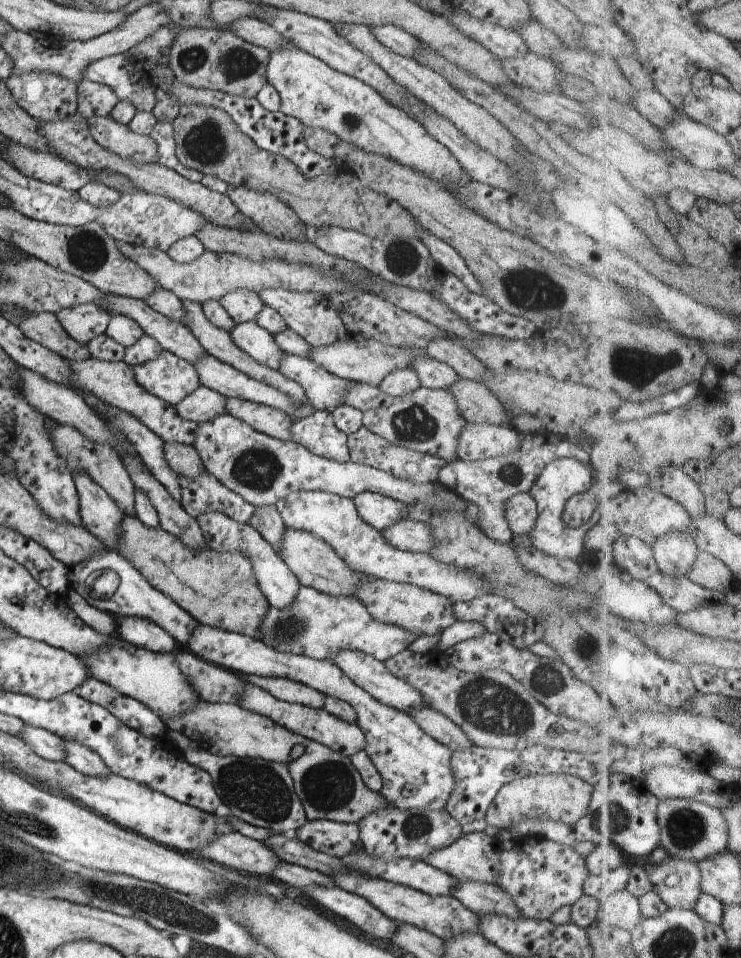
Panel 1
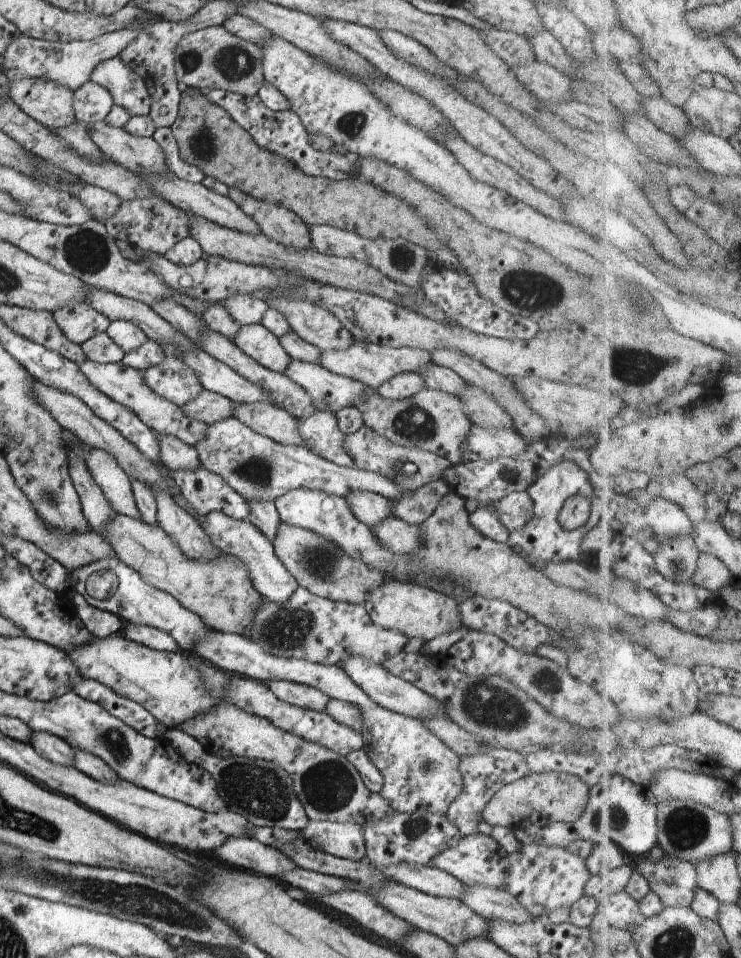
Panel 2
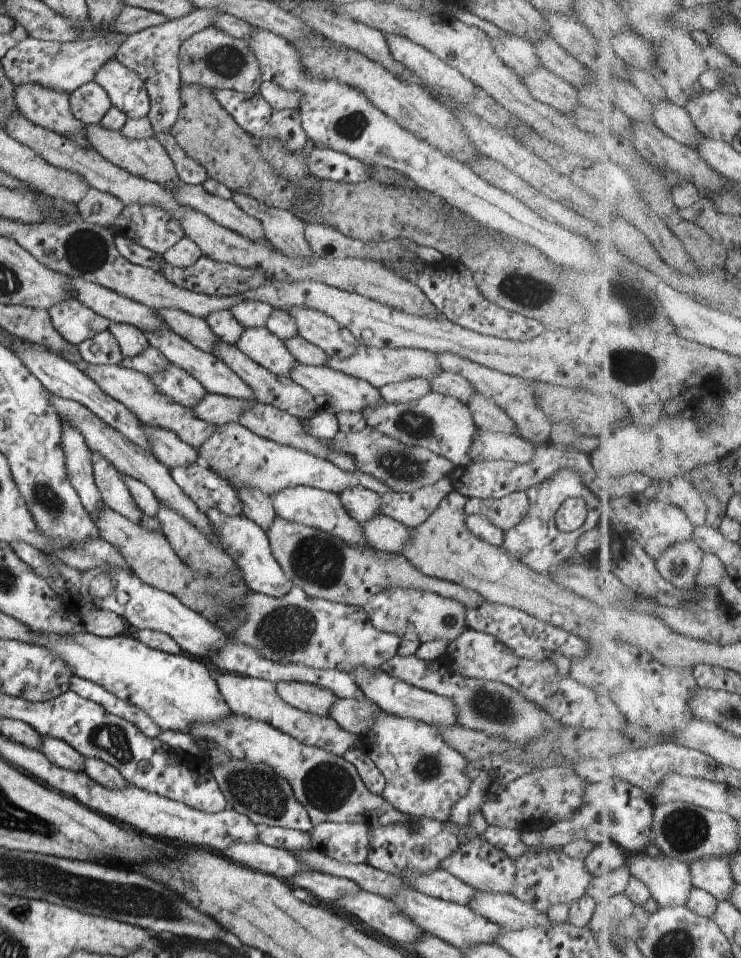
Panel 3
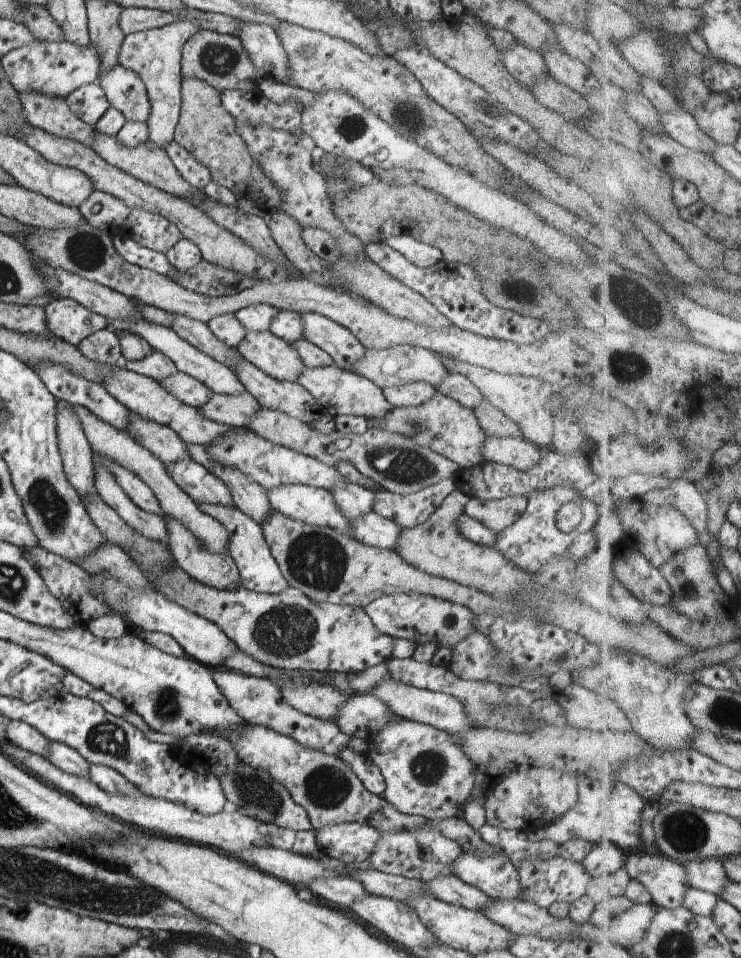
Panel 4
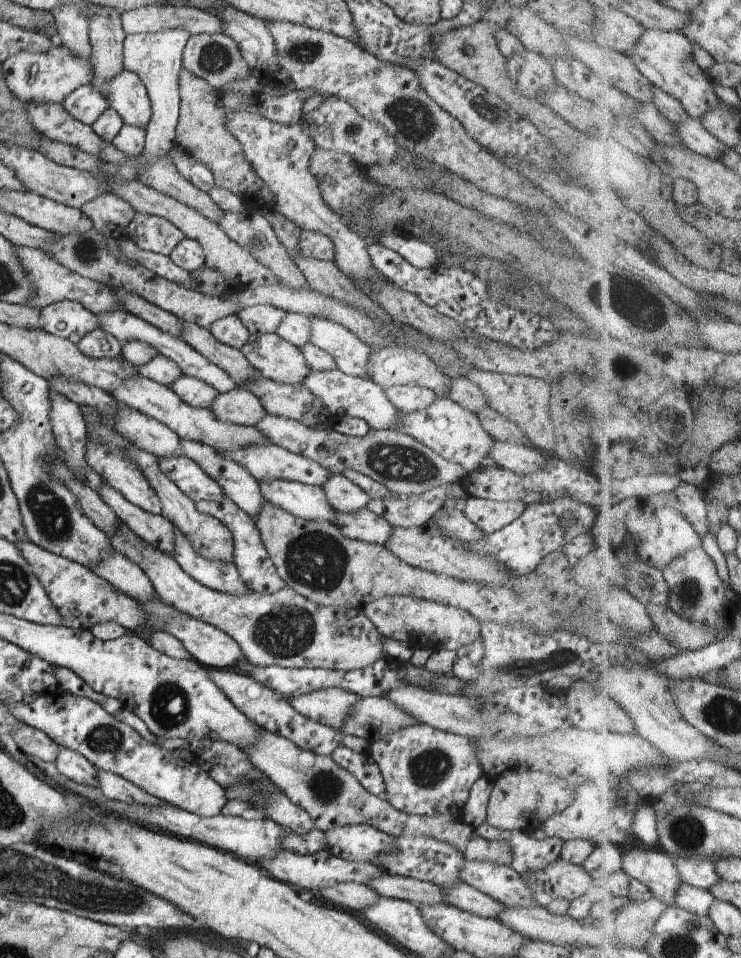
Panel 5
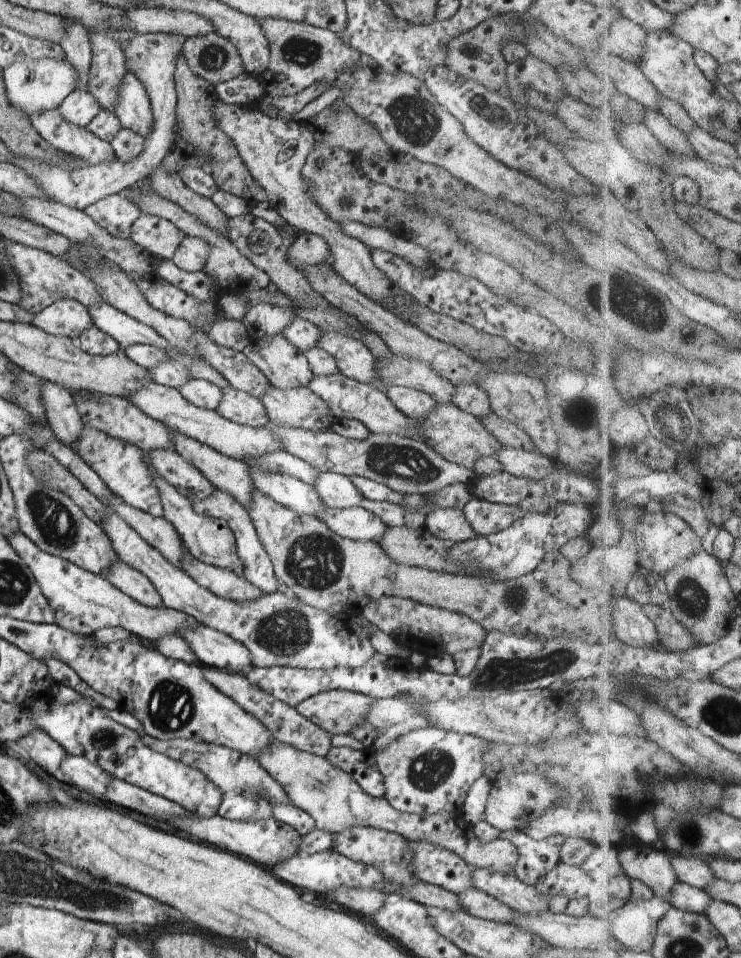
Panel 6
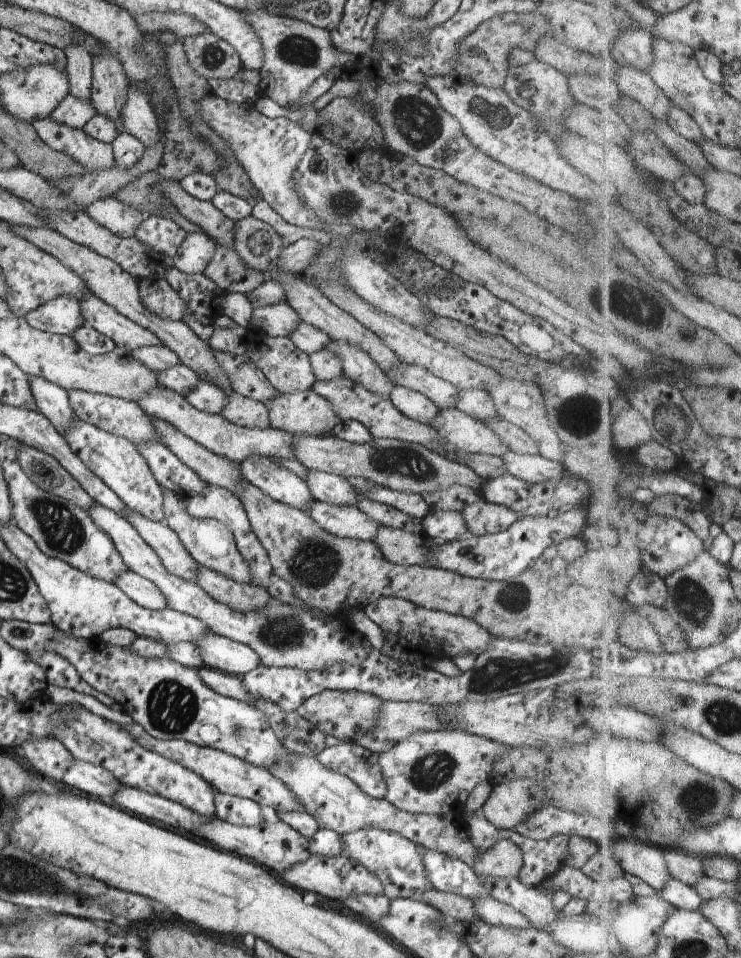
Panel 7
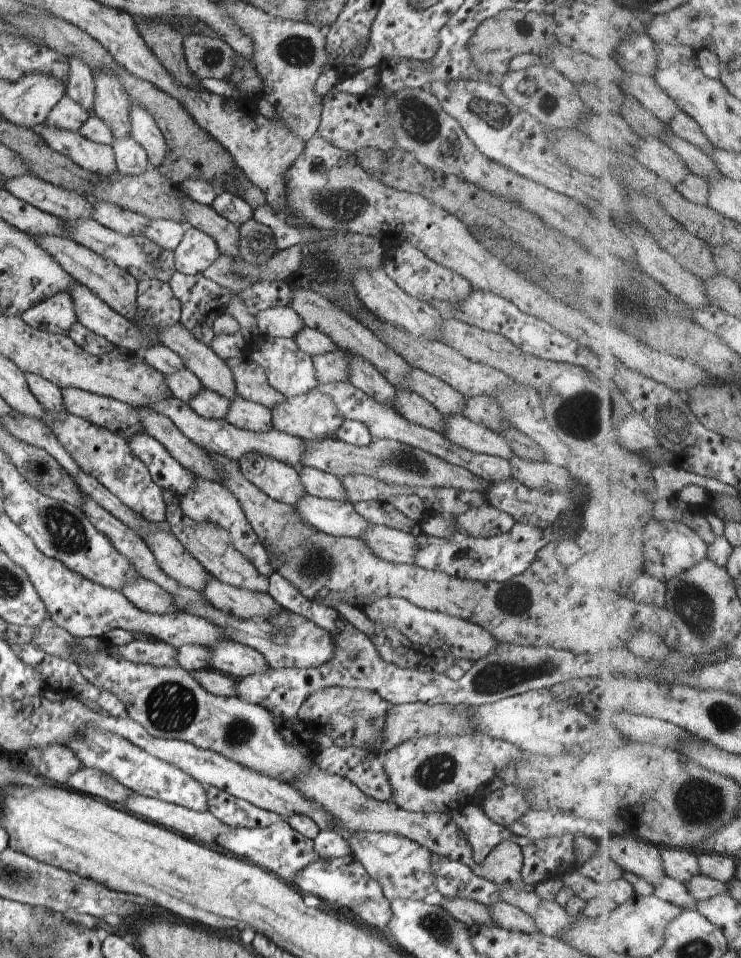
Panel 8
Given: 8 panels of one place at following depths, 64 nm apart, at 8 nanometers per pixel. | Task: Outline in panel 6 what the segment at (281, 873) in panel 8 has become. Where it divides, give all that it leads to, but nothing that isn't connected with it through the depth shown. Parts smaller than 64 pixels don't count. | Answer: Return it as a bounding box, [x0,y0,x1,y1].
[171,815,302,868]

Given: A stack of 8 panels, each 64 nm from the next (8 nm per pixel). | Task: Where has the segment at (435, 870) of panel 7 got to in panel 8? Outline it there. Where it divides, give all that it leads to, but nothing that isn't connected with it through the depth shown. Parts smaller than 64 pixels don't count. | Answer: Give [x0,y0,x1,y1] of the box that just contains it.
[431,857,501,907]

